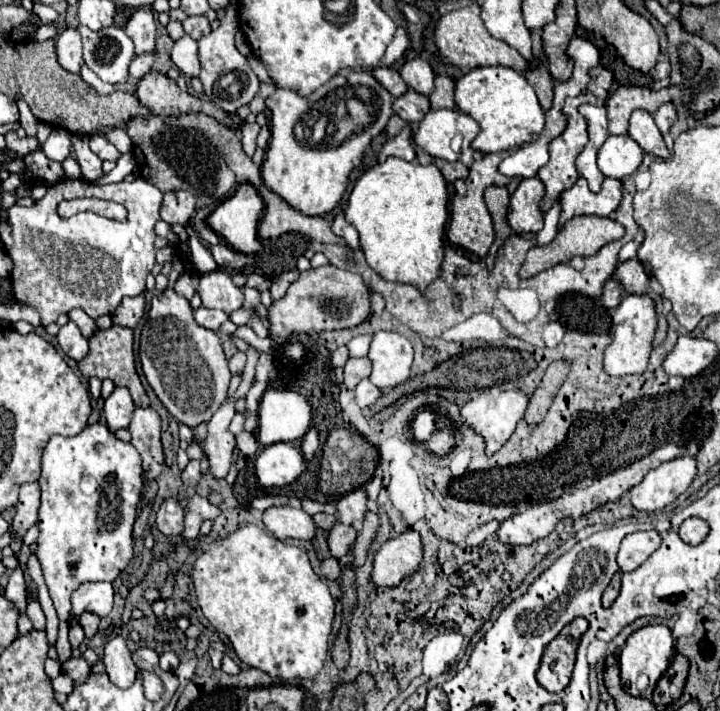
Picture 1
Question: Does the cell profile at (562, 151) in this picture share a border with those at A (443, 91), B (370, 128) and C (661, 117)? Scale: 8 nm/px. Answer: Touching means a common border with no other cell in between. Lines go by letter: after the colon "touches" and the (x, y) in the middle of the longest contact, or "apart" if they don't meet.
A: apart
B: apart
C: apart

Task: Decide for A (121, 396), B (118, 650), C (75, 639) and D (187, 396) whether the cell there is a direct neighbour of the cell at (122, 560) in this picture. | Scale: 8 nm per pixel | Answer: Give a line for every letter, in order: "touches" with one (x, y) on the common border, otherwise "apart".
A: touches (108, 427)
B: apart
C: touches (67, 636)
D: apart

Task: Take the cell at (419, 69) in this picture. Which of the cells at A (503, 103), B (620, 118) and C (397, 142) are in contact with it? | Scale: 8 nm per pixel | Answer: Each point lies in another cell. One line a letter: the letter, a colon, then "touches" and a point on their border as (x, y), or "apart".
A: apart
B: apart
C: apart

